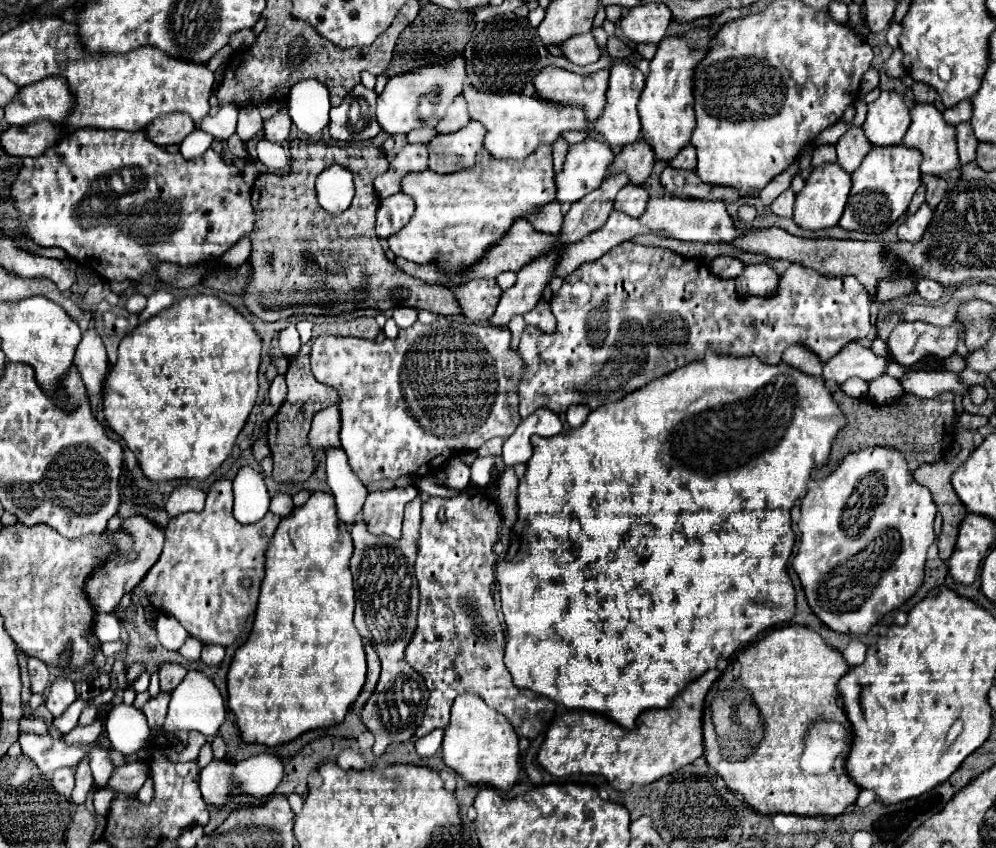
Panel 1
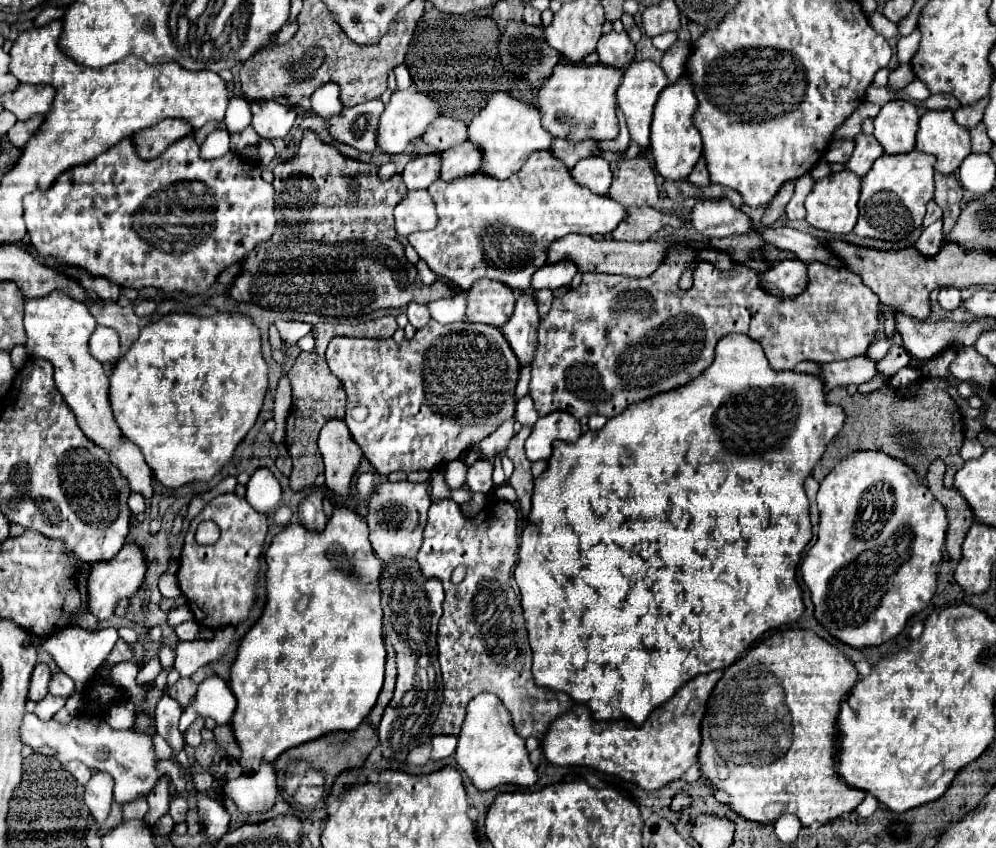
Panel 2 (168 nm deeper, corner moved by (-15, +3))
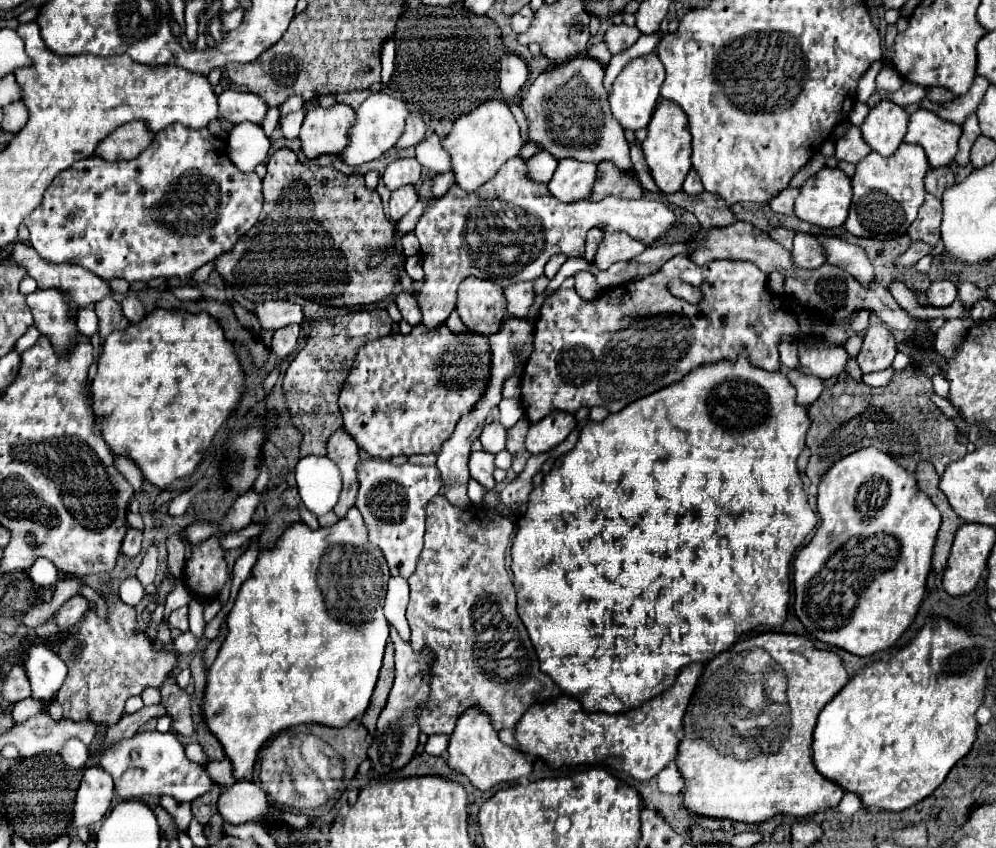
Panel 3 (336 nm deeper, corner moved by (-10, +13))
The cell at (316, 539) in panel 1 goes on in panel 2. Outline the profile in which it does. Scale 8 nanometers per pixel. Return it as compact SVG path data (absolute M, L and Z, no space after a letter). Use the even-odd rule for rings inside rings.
M334 507L334 515L328 521L326 529L322 533L314 533L304 529L298 523L290 523L286 525L270 543L268 551L266 551L266 605L264 611L260 615L260 619L250 627L250 631L240 639L238 645L238 653L236 659L230 667L230 681L228 687L234 693L238 705L236 711L232 715L232 733L240 745L240 767L244 769L244 773L254 773L258 771L260 763L272 763L280 753L284 753L286 749L298 747L306 741L318 739L324 733L332 733L332 731L354 731L372 711L372 707L376 705L378 693L382 689L384 683L384 663L386 663L386 649L384 649L383 623L382 623L382 607L380 607L380 571L382 571L382 563L380 559L376 559L370 541L368 541L368 525L366 521L356 515L352 509L348 507Z

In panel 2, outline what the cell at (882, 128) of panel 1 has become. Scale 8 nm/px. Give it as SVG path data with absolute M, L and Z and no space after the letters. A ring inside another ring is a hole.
M902 99L890 101L880 109L874 117L874 137L886 155L900 155L914 149L918 119L916 107Z

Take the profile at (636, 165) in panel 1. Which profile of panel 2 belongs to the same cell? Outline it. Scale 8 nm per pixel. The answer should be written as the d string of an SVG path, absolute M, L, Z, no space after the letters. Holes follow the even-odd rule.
M646 157L622 159L612 163L612 185L608 197L624 203L626 207L644 207L654 205L658 201L658 185L656 175Z

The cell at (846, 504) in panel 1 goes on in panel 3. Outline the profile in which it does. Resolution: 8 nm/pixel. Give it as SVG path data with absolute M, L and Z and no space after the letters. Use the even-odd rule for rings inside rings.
M859 449L839 459L821 477L817 493L821 525L813 539L797 551L793 561L795 613L809 633L819 641L841 647L853 655L873 655L895 645L913 621L925 595L931 555L941 525L941 513L927 493L917 487L913 473L907 473L879 449Z

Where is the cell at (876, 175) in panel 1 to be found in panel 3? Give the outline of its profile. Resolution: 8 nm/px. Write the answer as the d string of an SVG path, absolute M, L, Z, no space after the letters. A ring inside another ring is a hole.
M903 143L891 157L881 157L871 151L865 159L857 163L853 175L853 203L845 229L857 237L875 237L875 239L895 239L907 231L915 221L919 207L927 195L923 179L929 171L929 161L921 145Z

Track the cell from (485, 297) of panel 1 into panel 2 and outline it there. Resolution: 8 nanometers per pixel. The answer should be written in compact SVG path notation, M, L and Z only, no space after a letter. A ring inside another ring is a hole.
M478 279L466 297L466 321L484 323L498 329L510 319L516 303L514 291L510 287L490 279Z

